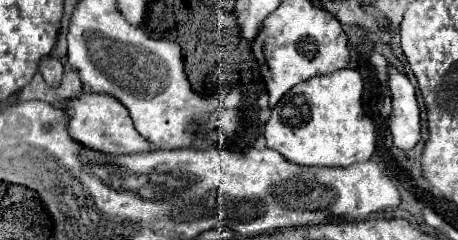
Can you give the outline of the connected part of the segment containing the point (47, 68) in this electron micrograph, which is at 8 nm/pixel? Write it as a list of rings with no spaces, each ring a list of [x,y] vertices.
[[[44,56],[44,58],[40,60],[40,64],[38,64],[38,72],[44,76],[44,80],[46,80],[50,86],[58,86],[64,68],[62,68],[62,64],[60,64],[58,58],[54,58],[54,56]]]

